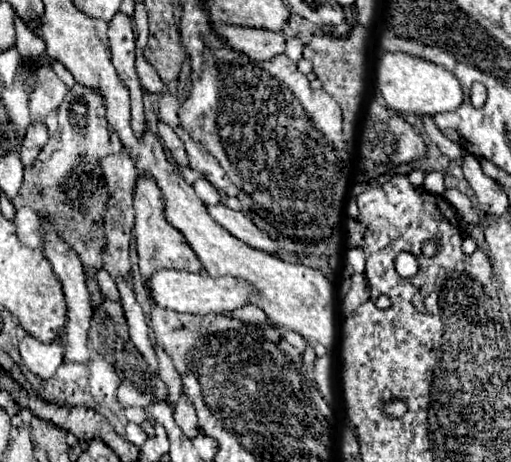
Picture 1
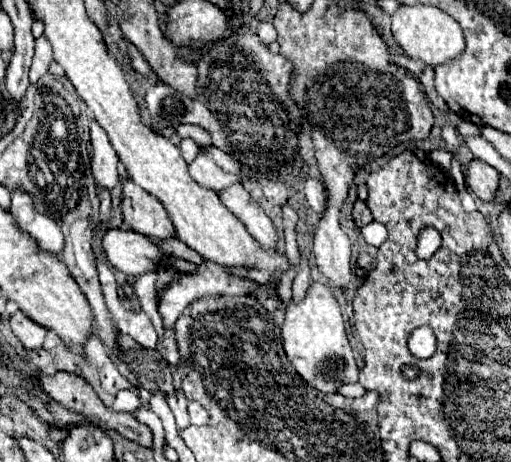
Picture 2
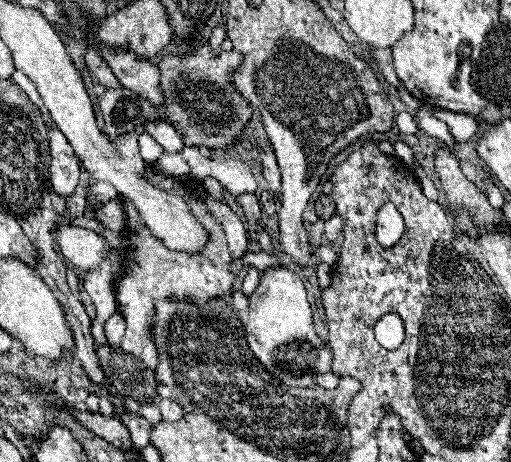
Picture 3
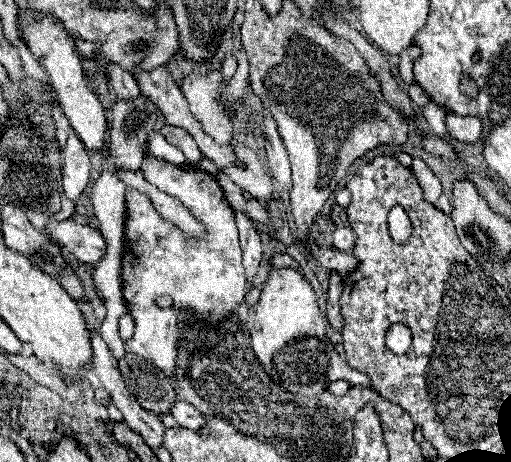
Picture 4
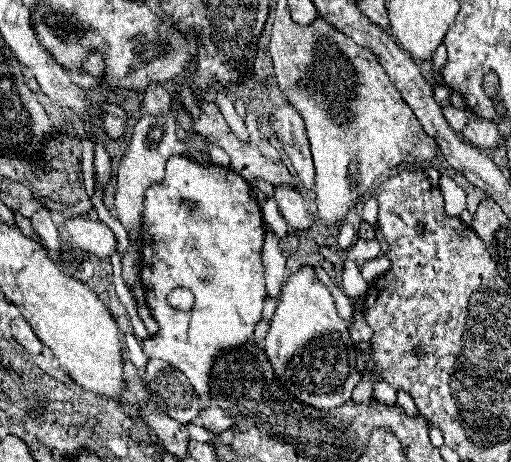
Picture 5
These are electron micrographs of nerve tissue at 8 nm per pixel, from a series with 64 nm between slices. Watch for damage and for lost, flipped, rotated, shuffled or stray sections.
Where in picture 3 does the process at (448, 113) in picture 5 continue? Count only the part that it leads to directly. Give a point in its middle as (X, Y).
(436, 129)

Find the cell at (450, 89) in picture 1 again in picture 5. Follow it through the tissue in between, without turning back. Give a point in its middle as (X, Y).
(420, 20)

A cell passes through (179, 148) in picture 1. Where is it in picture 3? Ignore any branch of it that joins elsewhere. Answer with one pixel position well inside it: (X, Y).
(162, 131)

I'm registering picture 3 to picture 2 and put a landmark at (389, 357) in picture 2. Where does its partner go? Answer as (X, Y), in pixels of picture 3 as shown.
(357, 344)

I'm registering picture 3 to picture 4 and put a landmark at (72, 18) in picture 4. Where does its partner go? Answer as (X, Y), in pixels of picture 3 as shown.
(56, 19)

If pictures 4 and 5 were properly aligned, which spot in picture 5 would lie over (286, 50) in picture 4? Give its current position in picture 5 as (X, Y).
(315, 56)

